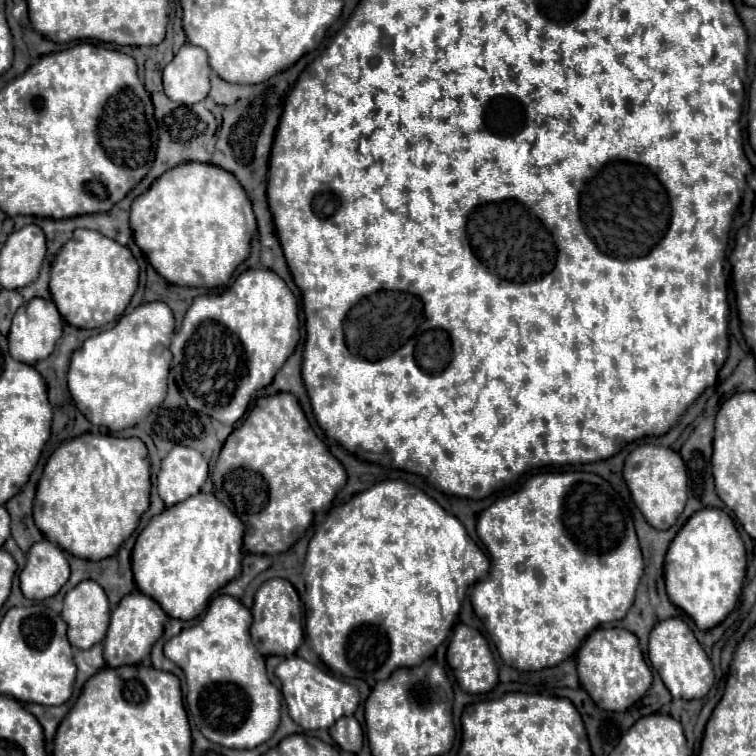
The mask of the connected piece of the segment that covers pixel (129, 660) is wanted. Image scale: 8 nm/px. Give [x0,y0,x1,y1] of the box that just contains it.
[104,592,168,666]

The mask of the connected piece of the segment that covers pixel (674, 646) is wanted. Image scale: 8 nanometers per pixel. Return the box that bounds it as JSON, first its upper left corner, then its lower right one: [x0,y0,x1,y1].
[648,618,714,700]

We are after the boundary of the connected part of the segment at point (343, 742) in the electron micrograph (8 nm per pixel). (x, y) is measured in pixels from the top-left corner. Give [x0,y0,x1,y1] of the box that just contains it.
[330,716,362,752]

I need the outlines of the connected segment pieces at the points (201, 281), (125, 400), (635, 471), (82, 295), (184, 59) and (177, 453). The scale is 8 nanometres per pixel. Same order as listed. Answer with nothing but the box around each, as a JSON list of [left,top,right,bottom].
[[130,162,257,288],[68,302,176,432],[624,444,688,530],[50,228,138,328],[162,44,210,104],[158,446,208,506]]

